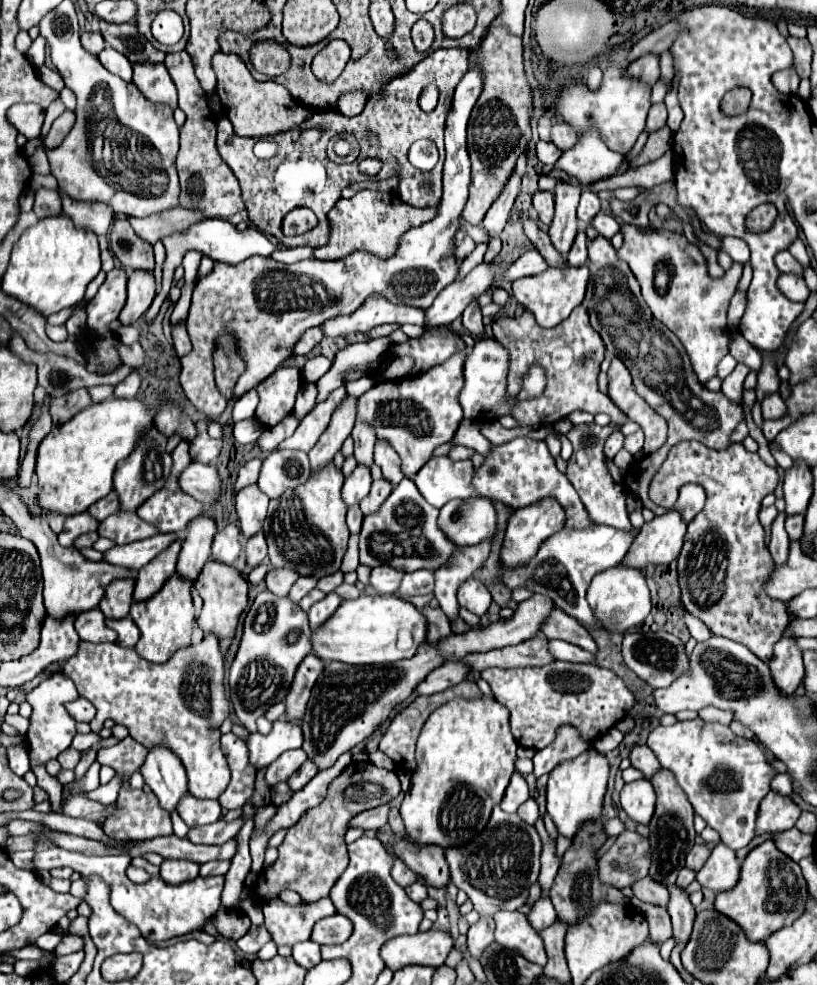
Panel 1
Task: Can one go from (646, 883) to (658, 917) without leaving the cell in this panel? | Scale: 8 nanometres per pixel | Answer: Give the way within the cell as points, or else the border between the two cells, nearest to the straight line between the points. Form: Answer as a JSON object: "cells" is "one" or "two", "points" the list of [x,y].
{"cells":"two","points":[[634,896],[636,896],[638,899],[640,899],[640,901],[643,901],[644,903],[651,903],[655,906],[667,906]]}

